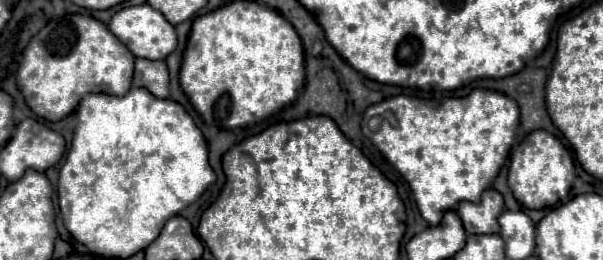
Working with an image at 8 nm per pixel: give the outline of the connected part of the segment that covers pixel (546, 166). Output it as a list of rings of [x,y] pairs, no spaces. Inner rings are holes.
[[[534,130],[530,132],[510,154],[508,186],[514,198],[526,208],[552,208],[568,200],[574,182],[574,160],[570,150],[550,132]]]

